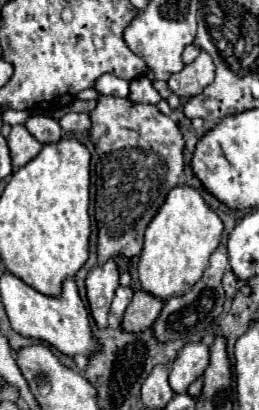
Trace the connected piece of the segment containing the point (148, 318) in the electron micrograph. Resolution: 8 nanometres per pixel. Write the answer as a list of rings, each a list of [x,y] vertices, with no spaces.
[[[136,291],[130,307],[124,313],[122,325],[126,331],[144,331],[148,329],[160,315],[164,307],[162,299],[156,299],[148,291]]]

